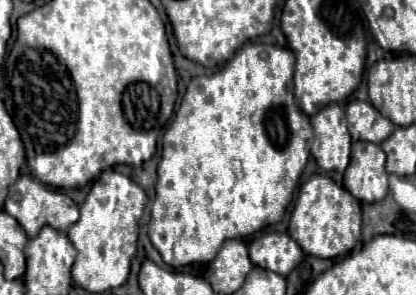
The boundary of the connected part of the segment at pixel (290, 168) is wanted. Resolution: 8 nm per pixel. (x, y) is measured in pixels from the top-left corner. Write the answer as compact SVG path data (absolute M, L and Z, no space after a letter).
M246 43L224 69L188 83L180 109L162 137L156 199L148 223L148 237L170 267L210 263L226 239L252 235L284 217L310 155L302 135L304 113L296 107L292 77L294 55L290 49Z

